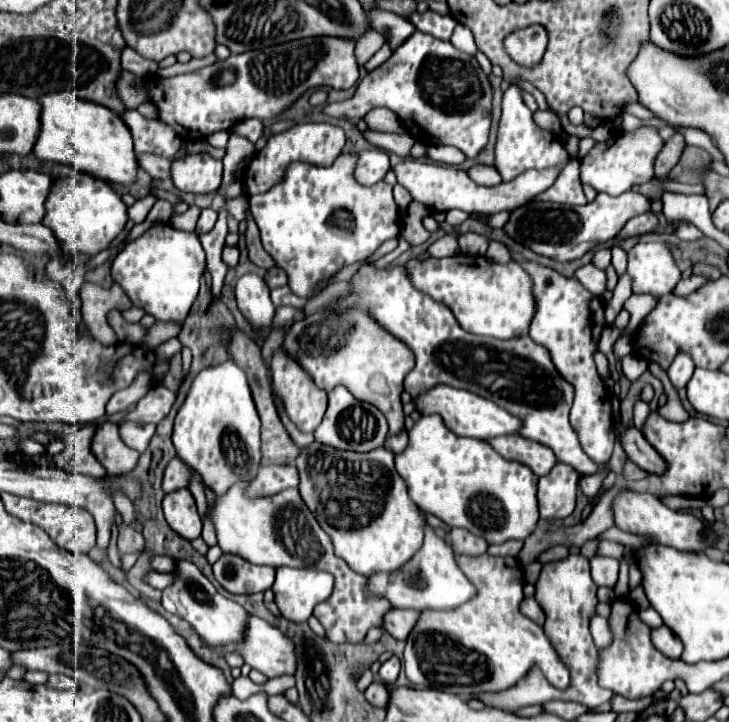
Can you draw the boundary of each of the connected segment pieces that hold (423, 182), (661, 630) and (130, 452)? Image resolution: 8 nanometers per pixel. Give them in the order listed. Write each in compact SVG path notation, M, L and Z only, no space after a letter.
M404 159L402 163L398 163L394 167L398 183L404 185L414 201L420 201L422 205L426 205L430 211L450 211L450 209L462 209L468 213L498 213L498 211L514 211L518 209L522 203L532 201L536 195L540 195L542 191L550 189L554 185L554 179L558 179L558 175L562 173L562 167L550 167L546 171L524 171L522 175L518 175L516 179L508 181L508 183L500 183L496 187L484 187L484 185L476 185L474 181L470 181L468 173L458 169L458 167L444 167L444 165L436 165L436 163L424 163L422 159Z
M660 625L660 627L652 629L650 635L652 635L654 647L660 653L664 653L670 659L680 659L680 655L682 655L682 643L680 643L680 639L666 625Z
M102 421L102 423L98 423L96 427L98 427L98 431L94 431L92 453L94 453L96 459L102 463L102 467L106 469L106 473L108 473L108 475L128 475L128 473L132 473L132 469L134 469L136 463L138 463L140 453L124 445L124 441L120 439L120 433L118 433L116 423L112 423L112 421Z

